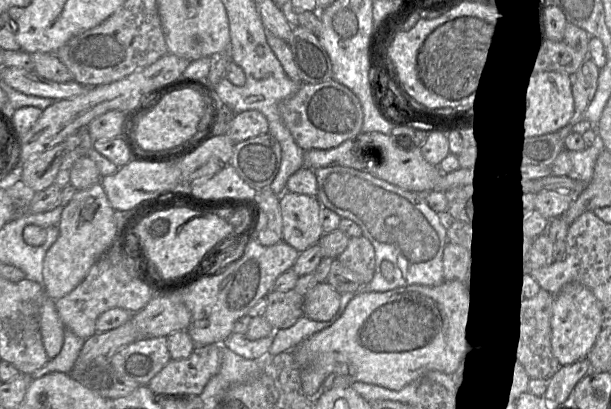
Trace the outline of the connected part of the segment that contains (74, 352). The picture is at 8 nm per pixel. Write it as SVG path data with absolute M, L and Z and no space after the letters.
M65 328L64 342L59 354L30 376L32 380L39 379L52 372L69 374L72 370L79 353L84 345L85 339L78 337L71 330Z

